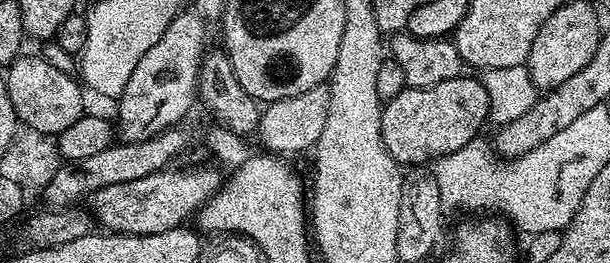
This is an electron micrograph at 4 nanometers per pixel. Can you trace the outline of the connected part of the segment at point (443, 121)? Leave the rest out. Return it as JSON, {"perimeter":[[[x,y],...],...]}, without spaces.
{"perimeter":[[[466,74],[459,75],[457,80],[440,82],[431,88],[405,88],[400,94],[396,94],[396,98],[385,101],[382,109],[384,146],[398,165],[422,166],[474,142],[478,136],[478,127],[487,123],[489,115],[490,103],[484,86],[479,79],[469,80]]]}

